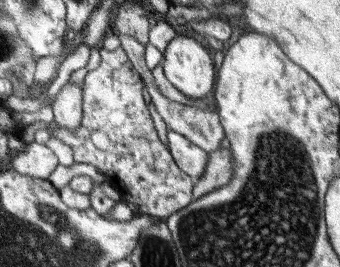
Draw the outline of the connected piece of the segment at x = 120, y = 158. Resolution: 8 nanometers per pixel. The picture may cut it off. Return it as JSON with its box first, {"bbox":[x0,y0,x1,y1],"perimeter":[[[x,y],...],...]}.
{"bbox":[49,47,195,220],"perimeter":[[[121,47],[113,52],[103,48],[99,51],[102,60],[96,70],[86,74],[82,87],[81,126],[69,130],[52,124],[49,131],[72,148],[76,163],[93,164],[99,168],[122,192],[124,203],[134,204],[142,215],[165,220],[195,200],[194,183],[178,168],[172,153],[160,141],[144,100],[143,81],[126,52]]]}

